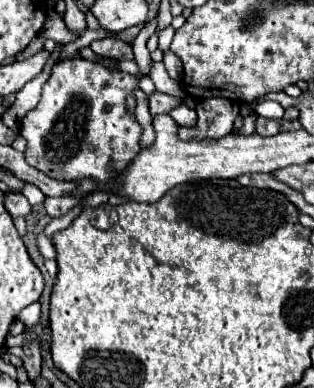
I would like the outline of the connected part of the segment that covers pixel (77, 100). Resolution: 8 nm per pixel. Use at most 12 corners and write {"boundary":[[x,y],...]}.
{"boundary":[[62,60],[20,122],[26,162],[108,180],[140,152],[140,76]]}

